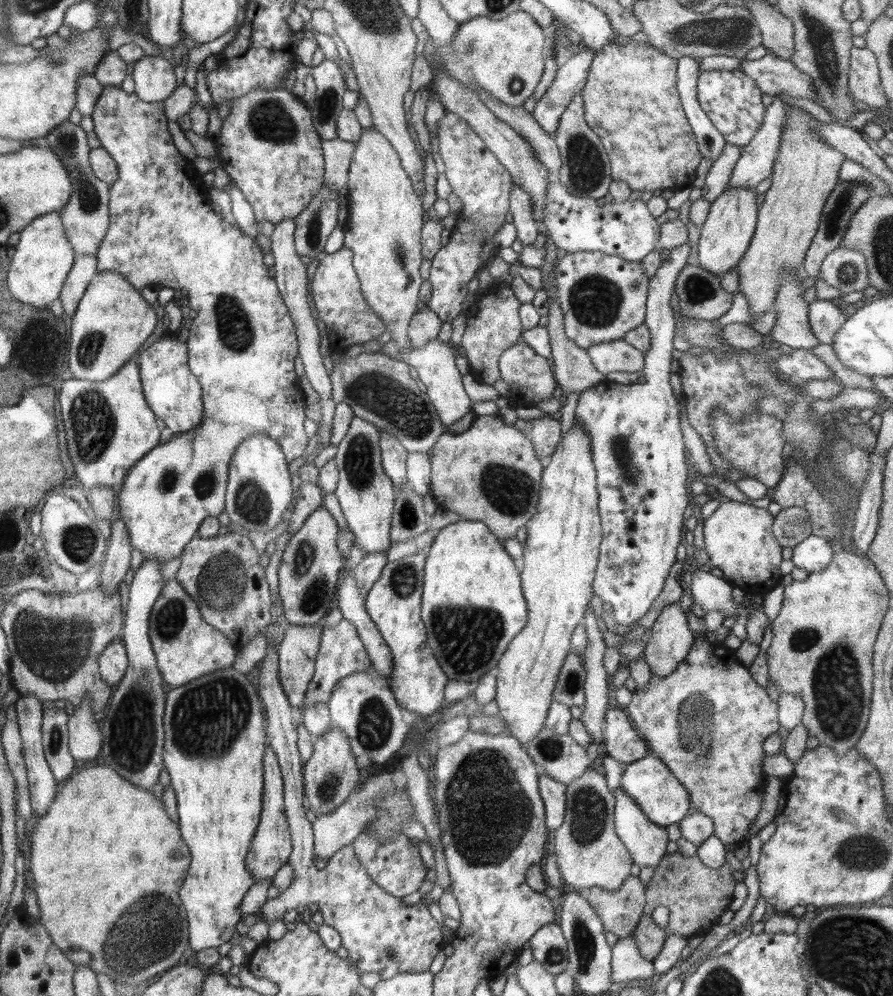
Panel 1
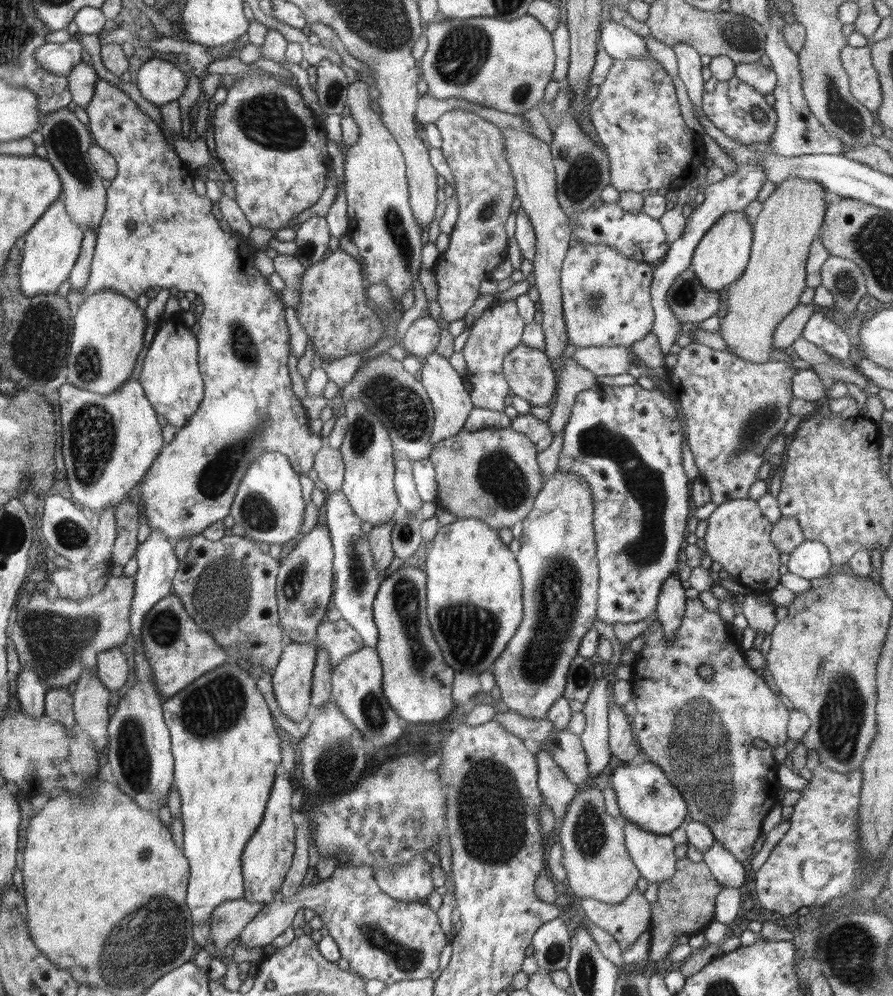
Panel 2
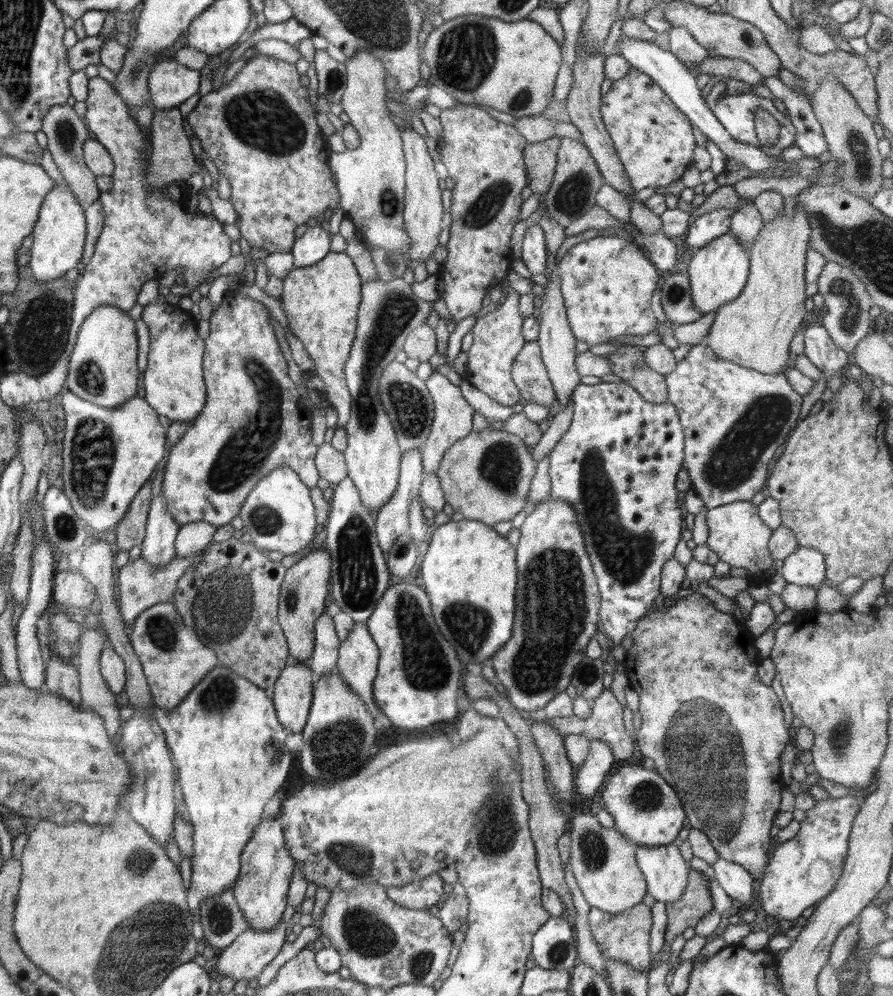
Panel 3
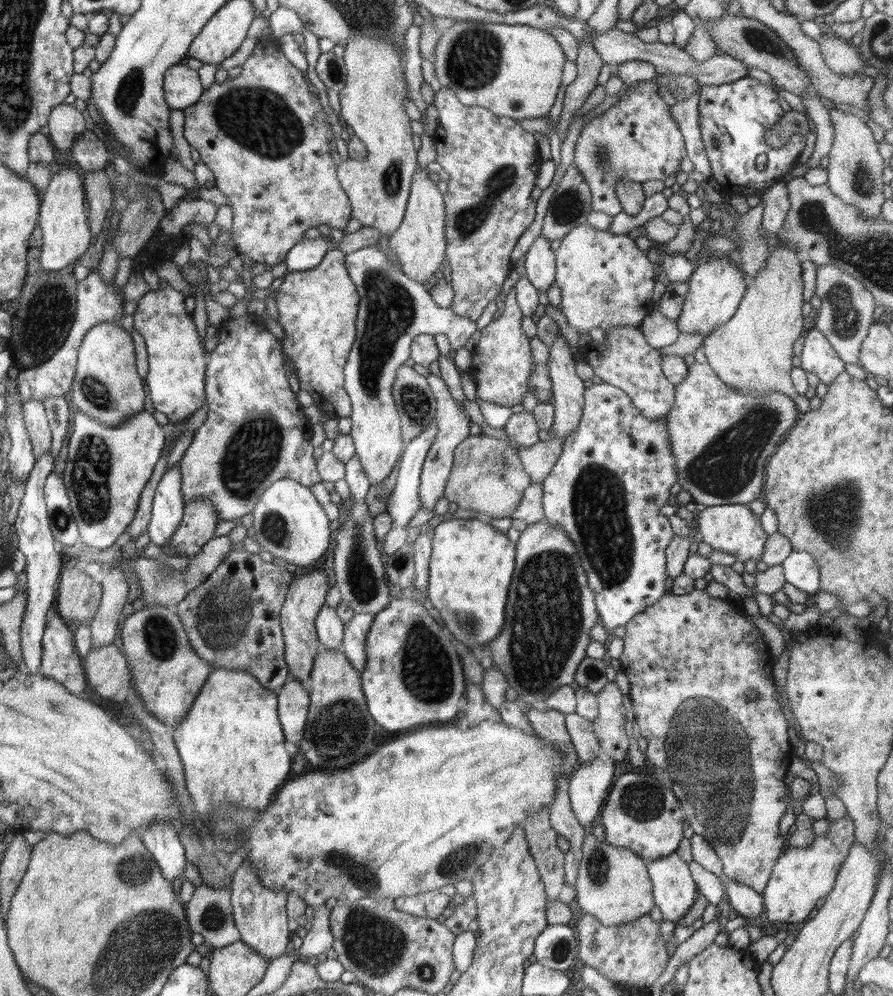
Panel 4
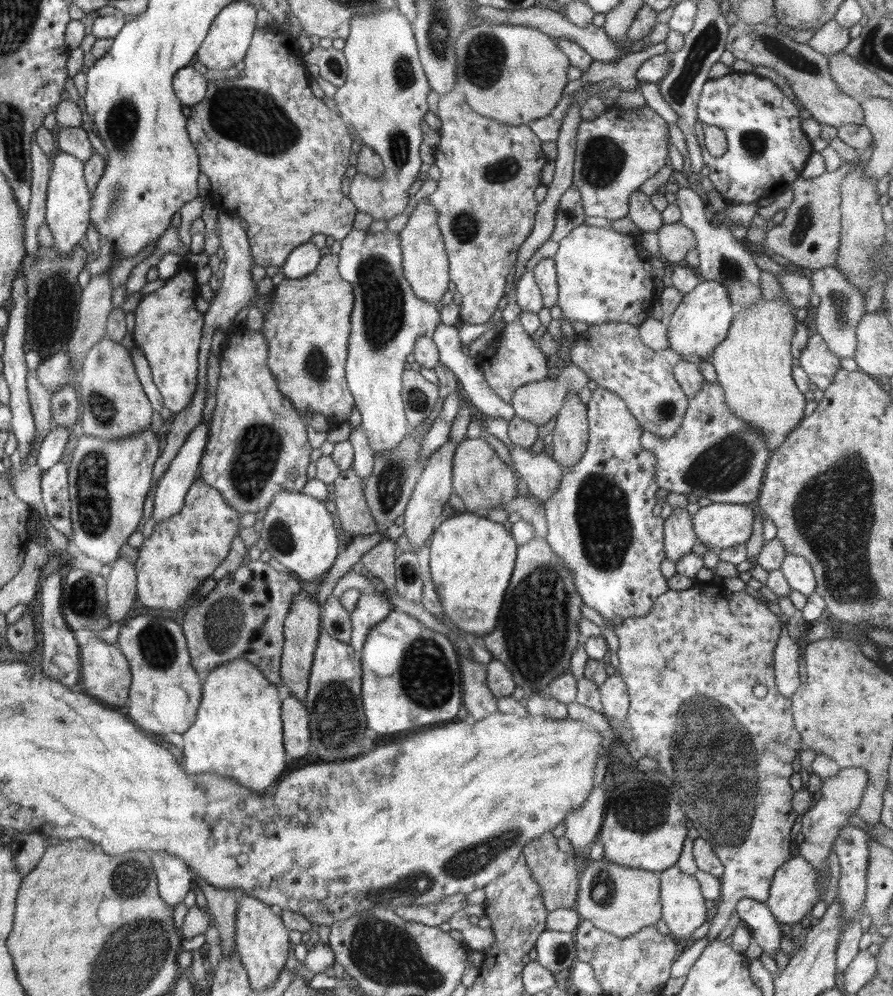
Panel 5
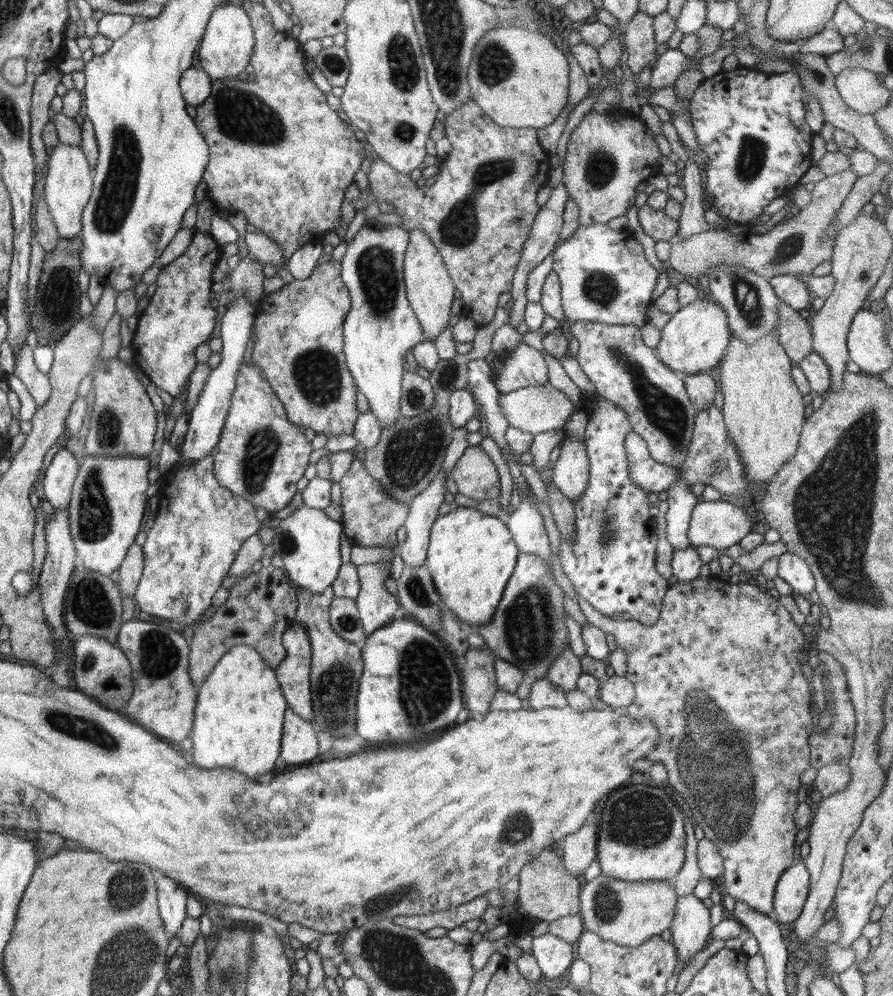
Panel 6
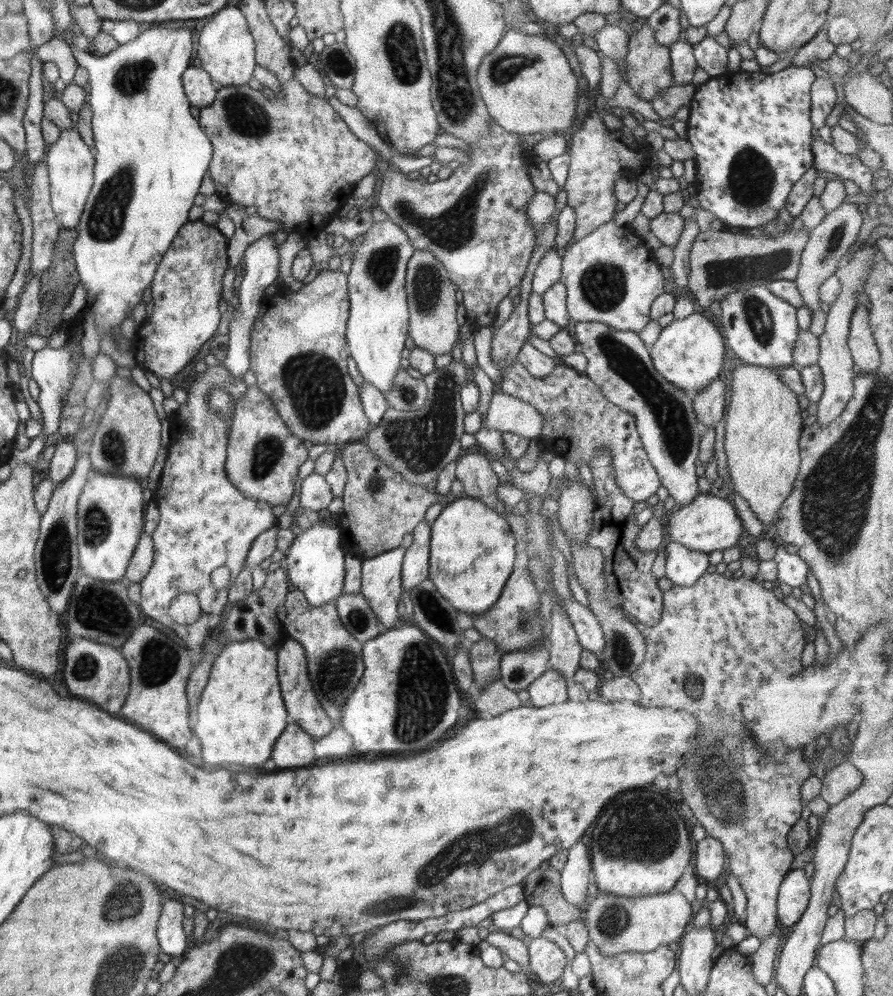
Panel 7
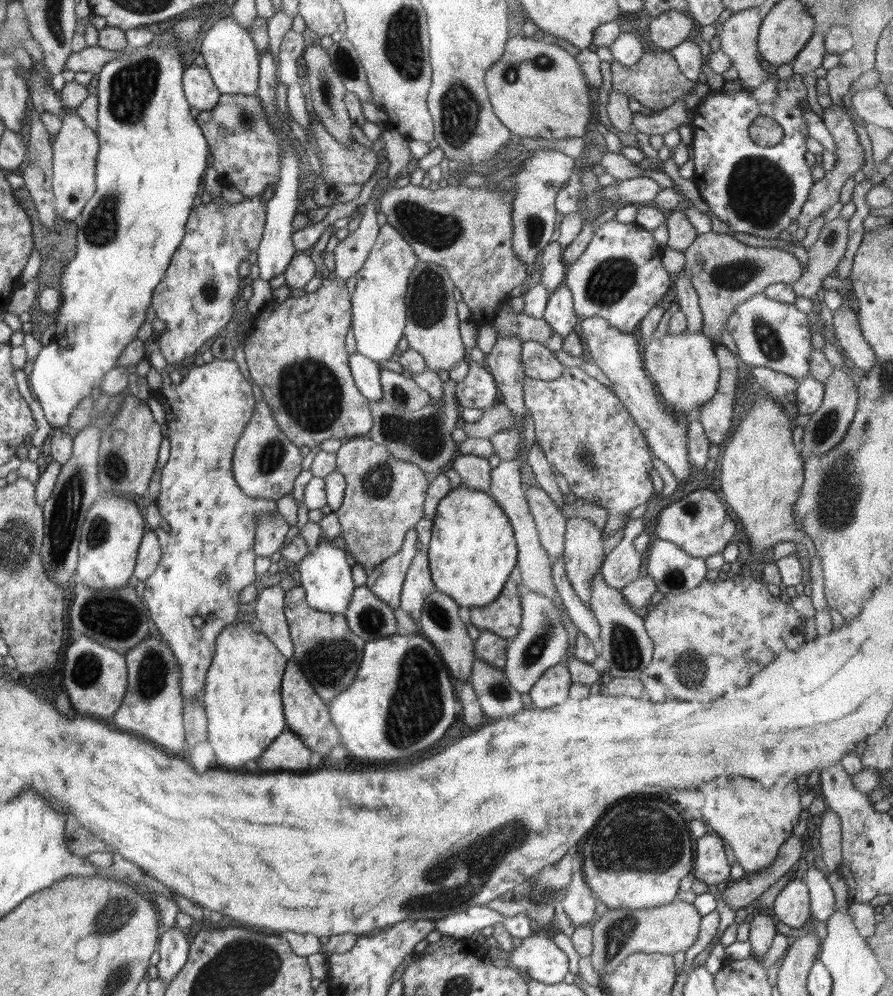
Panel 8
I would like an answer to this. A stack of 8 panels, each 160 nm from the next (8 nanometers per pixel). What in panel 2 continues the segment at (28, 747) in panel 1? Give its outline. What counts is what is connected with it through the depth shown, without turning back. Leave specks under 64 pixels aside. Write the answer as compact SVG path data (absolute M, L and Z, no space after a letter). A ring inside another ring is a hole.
M26 668L22 674L18 675L16 684L19 709L30 718L39 719L45 714L44 685L30 668Z

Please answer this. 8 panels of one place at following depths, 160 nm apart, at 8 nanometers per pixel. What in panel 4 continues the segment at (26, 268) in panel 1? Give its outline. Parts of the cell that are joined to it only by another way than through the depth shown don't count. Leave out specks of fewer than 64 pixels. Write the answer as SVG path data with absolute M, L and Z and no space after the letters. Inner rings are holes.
M61 165L52 174L50 183L41 200L38 225L43 236L41 265L46 270L57 271L77 263L80 256L91 246L91 234L84 206L85 189L76 168Z

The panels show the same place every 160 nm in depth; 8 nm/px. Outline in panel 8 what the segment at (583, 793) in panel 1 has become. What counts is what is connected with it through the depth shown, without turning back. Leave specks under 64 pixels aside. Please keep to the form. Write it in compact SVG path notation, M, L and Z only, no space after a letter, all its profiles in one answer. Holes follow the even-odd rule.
M675 898L670 904L652 909L608 909L590 924L593 930L593 951L590 962L602 979L620 966L620 963L631 954L670 954L686 952L696 939L700 930L701 916L690 902Z

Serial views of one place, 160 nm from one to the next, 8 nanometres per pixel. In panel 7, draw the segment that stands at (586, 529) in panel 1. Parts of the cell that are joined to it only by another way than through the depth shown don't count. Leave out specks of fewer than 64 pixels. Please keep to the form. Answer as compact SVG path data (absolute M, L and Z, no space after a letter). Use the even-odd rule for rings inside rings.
M527 567L516 568L508 577L502 596L485 613L472 614L473 628L482 637L492 640L502 654L528 652L528 649L544 646L547 642L548 621L539 613L541 597Z

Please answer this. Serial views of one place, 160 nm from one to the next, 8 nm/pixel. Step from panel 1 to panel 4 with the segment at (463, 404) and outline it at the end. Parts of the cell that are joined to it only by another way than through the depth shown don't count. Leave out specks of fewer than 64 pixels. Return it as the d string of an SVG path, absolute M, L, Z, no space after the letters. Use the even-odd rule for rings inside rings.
M429 373L427 381L437 400L437 411L435 412L436 438L434 439L430 450L427 452L427 457L421 470L419 499L421 502L421 508L433 510L436 506L436 503L440 500L440 498L443 497L443 494L445 493L447 480L449 479L453 465L453 456L456 447L465 438L470 436L469 433L471 420L464 410L464 407L460 406L452 398L452 395L450 394L450 391L448 390L443 378Z

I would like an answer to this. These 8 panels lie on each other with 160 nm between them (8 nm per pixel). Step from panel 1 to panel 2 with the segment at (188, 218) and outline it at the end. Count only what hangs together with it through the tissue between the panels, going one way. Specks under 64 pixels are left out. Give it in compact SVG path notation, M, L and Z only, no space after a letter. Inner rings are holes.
M98 77L94 83L95 89L92 100L85 108L89 116L91 137L103 150L115 159L117 163L117 176L110 182L107 189L106 212L102 216L102 222L97 230L97 239L95 251L91 262L88 284L86 284L86 295L98 293L98 291L113 291L124 297L136 301L140 295L145 294L150 288L170 289L177 288L183 295L192 291L196 296L200 296L204 304L202 314L193 318L199 325L200 330L196 334L198 341L198 362L199 371L203 378L204 394L198 410L190 417L187 426L180 428L174 435L174 439L168 445L163 445L163 449L156 457L155 462L145 474L142 481L141 491L144 502L146 502L146 520L152 531L160 531L170 541L175 542L182 537L192 538L194 535L200 535L212 523L223 521L231 511L231 506L238 490L240 481L244 478L248 467L252 461L256 460L263 452L279 452L288 457L292 468L298 474L309 474L313 470L316 453L325 445L322 437L314 435L311 432L309 418L301 400L294 395L288 373L288 354L290 354L290 335L288 325L284 319L284 305L280 301L280 292L276 291L260 271L254 267L255 251L252 250L247 241L240 236L232 234L223 223L218 222L212 214L212 205L214 202L208 197L197 196L193 188L192 179L189 178L188 170L183 166L178 154L176 154L173 144L167 142L167 139L161 131L161 127L154 123L152 118L148 117L126 93L117 85Z

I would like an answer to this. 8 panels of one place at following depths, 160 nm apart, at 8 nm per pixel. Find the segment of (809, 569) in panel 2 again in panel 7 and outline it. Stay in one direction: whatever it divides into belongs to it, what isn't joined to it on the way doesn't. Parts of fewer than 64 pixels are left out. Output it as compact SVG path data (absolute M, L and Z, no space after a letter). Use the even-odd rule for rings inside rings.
M776 540L774 560L777 566L777 579L792 587L802 586L806 581L809 566L795 551L788 548L781 541Z

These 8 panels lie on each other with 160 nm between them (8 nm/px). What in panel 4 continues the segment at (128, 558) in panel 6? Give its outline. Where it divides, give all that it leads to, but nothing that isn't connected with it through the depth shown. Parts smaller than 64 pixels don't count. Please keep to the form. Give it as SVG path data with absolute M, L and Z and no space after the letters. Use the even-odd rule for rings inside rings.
M110 569L102 580L102 590L98 612L88 622L92 648L110 645L116 638L118 618L128 598L128 585L122 569Z

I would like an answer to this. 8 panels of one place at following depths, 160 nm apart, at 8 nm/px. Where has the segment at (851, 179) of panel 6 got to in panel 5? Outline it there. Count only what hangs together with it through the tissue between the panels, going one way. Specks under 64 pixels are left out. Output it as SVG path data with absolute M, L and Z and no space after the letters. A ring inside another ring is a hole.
M843 162L835 172L825 172L811 180L800 176L792 183L790 190L793 192L793 200L785 212L785 218L780 225L767 226L764 244L772 254L778 254L806 271L835 266L842 230L840 185L848 170L850 164ZM681 222L664 223L658 229L659 256L668 266L685 262L686 253L697 248L694 234Z

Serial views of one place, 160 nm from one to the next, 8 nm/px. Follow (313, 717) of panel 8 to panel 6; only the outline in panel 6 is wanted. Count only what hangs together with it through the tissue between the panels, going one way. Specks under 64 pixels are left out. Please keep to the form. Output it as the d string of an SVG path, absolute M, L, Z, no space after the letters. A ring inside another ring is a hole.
M292 622L282 636L282 643L286 656L276 666L276 678L288 708L291 708L300 718L312 722L311 682L309 679L312 650L304 624Z

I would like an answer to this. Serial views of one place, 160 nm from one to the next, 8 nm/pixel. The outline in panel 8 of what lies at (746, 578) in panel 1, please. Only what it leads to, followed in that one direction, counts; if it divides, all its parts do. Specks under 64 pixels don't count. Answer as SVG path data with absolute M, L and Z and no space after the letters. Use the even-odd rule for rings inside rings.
M698 489L664 507L658 515L654 536L677 544L686 554L707 558L720 554L736 534L738 521L712 490Z

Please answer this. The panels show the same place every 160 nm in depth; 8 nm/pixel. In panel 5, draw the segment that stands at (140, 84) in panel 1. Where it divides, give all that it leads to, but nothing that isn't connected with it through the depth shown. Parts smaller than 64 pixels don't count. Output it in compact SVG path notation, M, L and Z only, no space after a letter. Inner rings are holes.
M190 65L174 74L173 89L182 106L191 107L200 102L207 93L207 79Z

